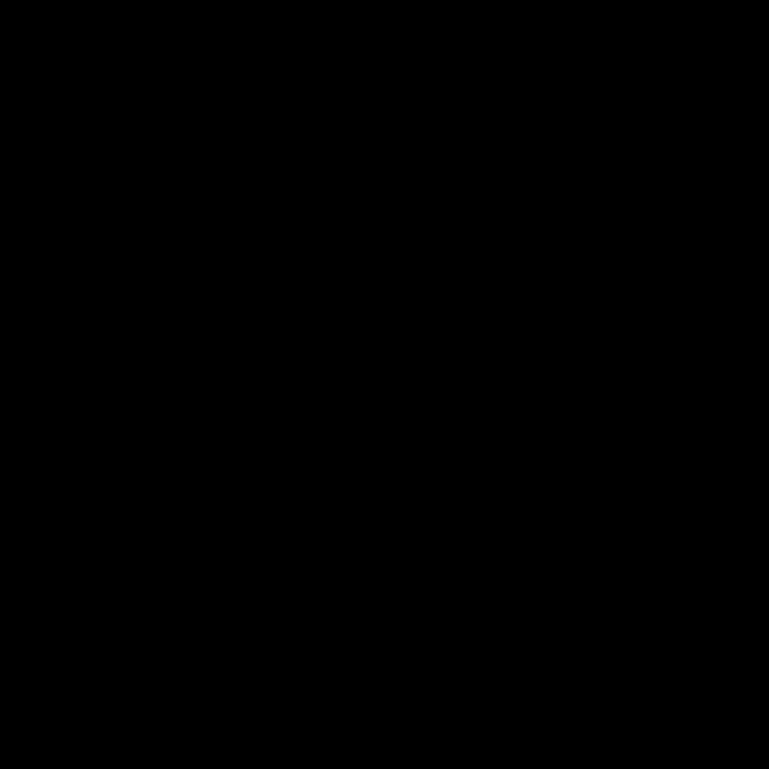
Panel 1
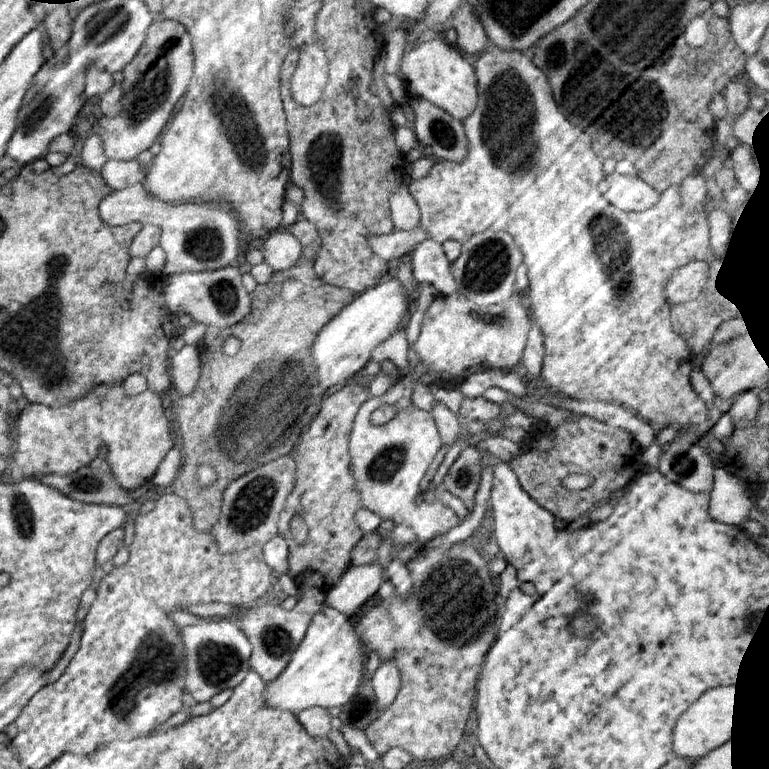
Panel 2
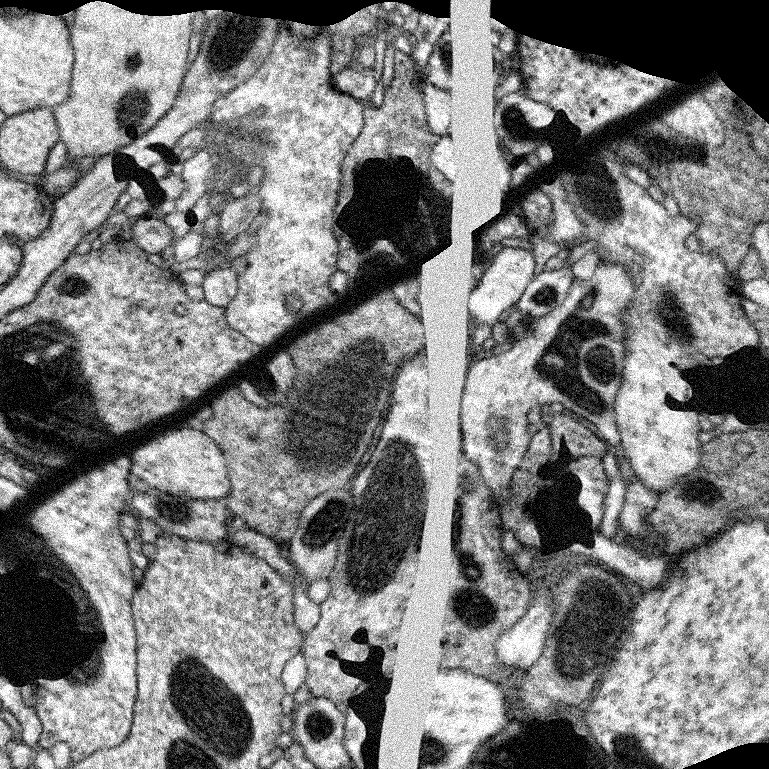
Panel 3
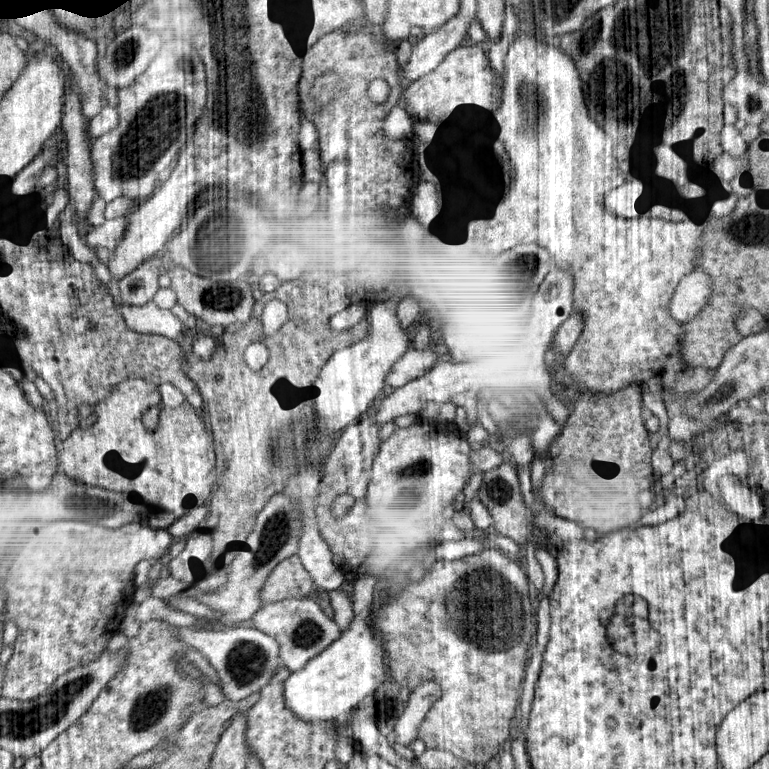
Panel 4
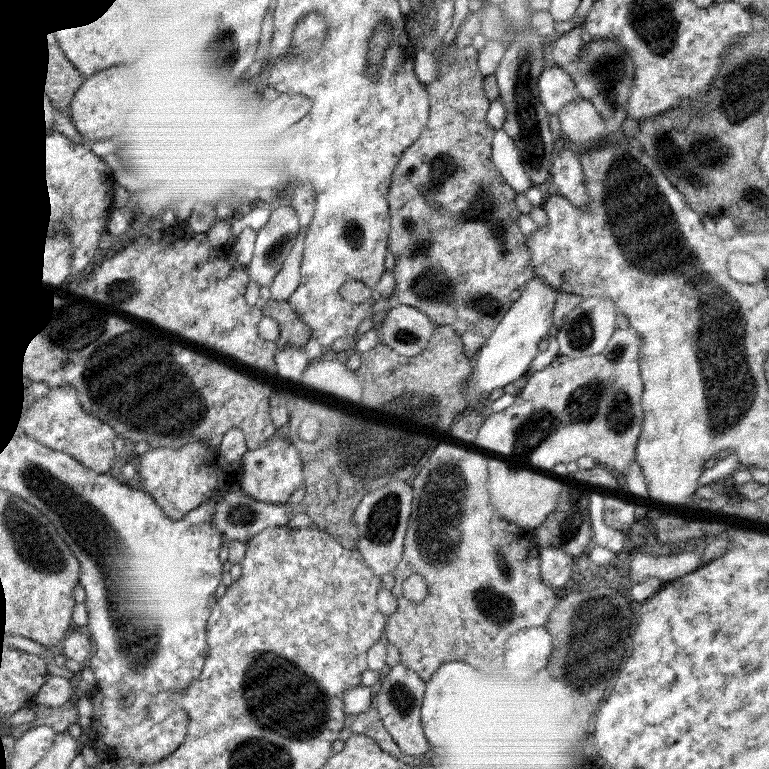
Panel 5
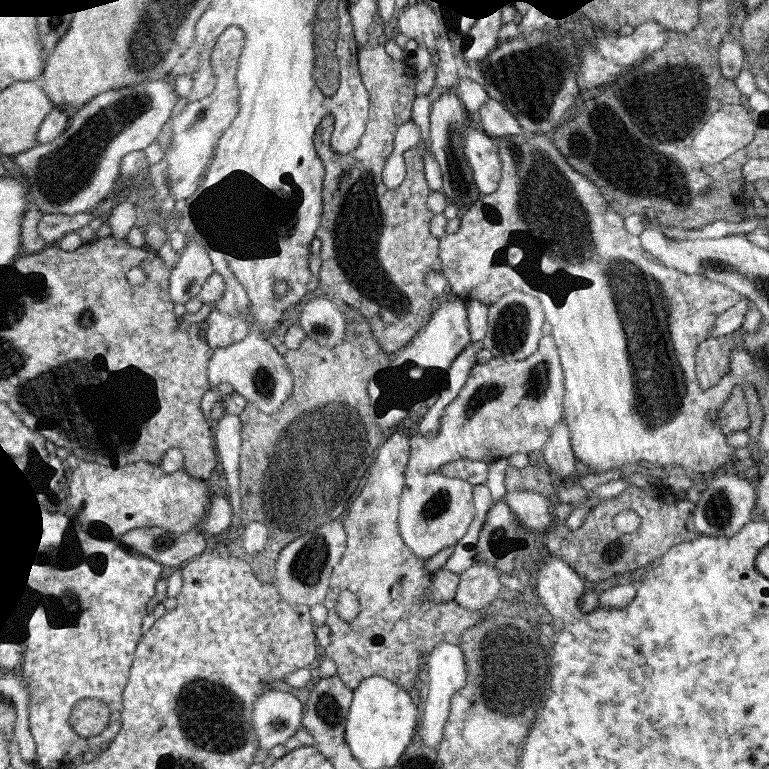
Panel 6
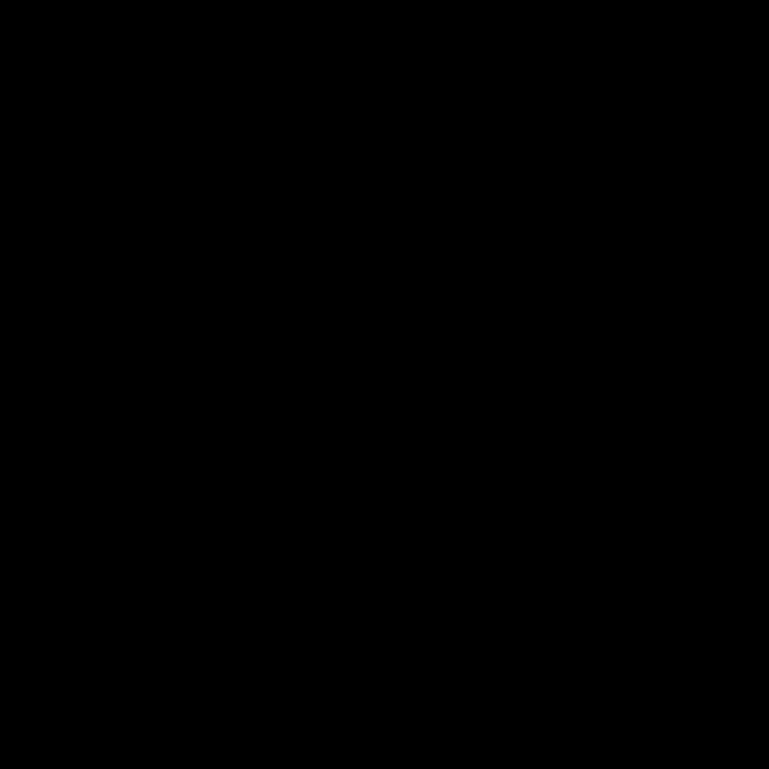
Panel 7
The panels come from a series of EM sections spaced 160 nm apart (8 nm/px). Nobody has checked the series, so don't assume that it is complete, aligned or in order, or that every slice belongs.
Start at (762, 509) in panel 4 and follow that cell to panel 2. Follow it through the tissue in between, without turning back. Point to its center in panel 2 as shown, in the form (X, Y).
(687, 465)

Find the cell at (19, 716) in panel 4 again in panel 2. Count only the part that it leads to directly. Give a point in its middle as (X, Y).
(0, 703)

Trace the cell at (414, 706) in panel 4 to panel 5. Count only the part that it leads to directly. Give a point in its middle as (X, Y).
(527, 652)

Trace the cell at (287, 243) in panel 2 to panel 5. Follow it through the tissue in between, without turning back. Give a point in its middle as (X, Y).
(409, 332)

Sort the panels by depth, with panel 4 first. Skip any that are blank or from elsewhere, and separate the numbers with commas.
4, 2, 6, 5, 3

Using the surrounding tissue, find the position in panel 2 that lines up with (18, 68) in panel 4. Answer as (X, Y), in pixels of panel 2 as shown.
(15, 17)

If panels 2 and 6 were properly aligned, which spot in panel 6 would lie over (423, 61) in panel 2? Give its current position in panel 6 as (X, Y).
(452, 123)

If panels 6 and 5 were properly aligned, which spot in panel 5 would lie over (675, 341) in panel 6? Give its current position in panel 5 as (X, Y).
(751, 346)

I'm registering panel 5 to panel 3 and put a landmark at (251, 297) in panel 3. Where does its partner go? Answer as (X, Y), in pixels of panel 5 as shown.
(309, 288)

